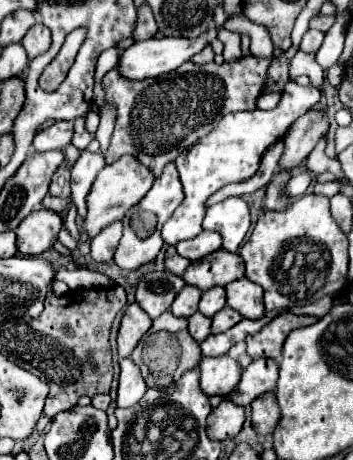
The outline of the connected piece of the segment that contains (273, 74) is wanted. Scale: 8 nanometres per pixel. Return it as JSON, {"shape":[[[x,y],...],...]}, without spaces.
{"shape":[[[290,47],[284,51],[280,57],[272,57],[272,69],[268,69],[268,85],[264,85],[264,91],[282,91],[286,81],[290,79],[288,75],[288,65],[290,59],[296,55],[298,49]]]}

